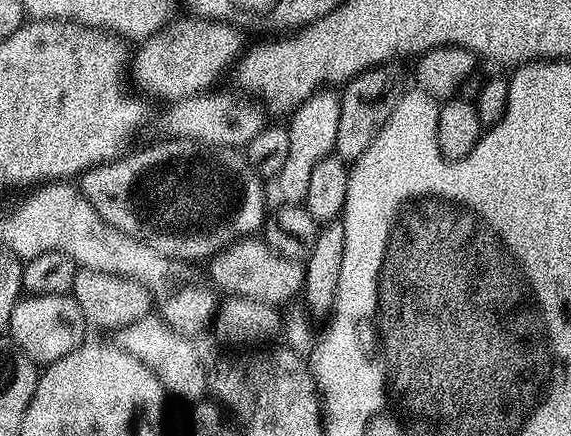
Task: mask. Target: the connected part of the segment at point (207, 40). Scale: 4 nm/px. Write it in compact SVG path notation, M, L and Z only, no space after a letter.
M188 18L170 19L166 27L159 29L151 37L140 40L138 47L141 48L138 51L136 48L132 56L132 82L136 90L144 93L150 100L172 101L208 91L216 84L213 82L225 70L226 74L241 58L246 43L241 36L240 26L219 19Z

